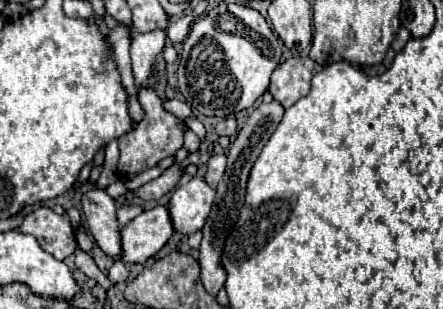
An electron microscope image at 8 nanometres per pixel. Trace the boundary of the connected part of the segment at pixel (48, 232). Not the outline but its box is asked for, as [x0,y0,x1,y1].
[19,206,75,260]

